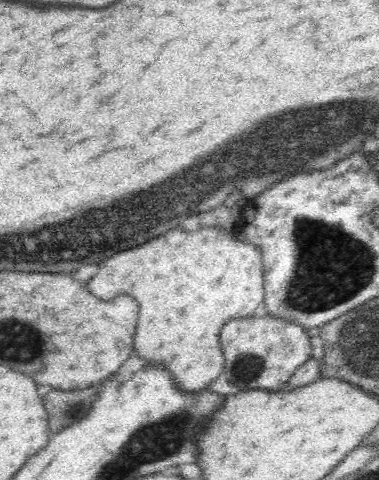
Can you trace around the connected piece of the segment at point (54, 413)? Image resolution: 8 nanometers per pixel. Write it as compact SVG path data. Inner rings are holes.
M51 391L45 395L45 407L49 411L49 429L57 433L59 427L69 426L81 419L89 410L85 405L85 391Z

